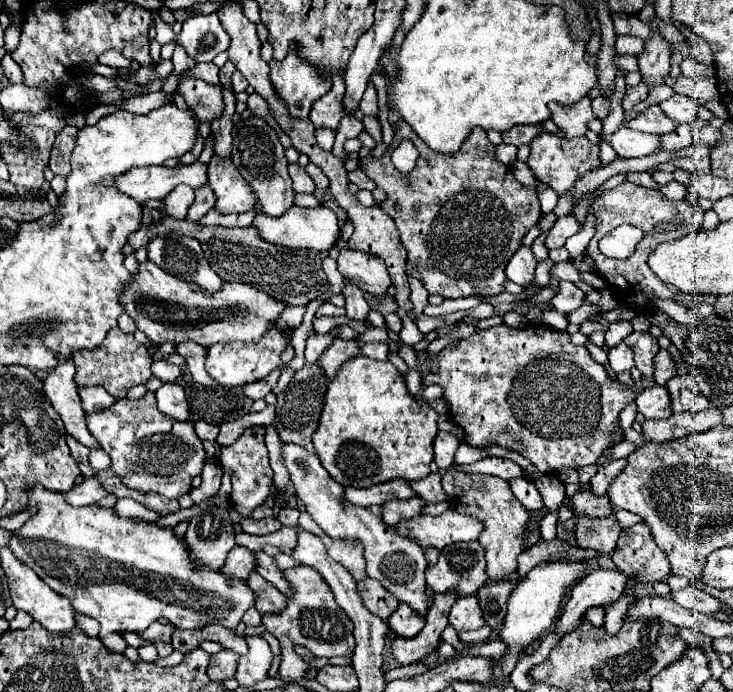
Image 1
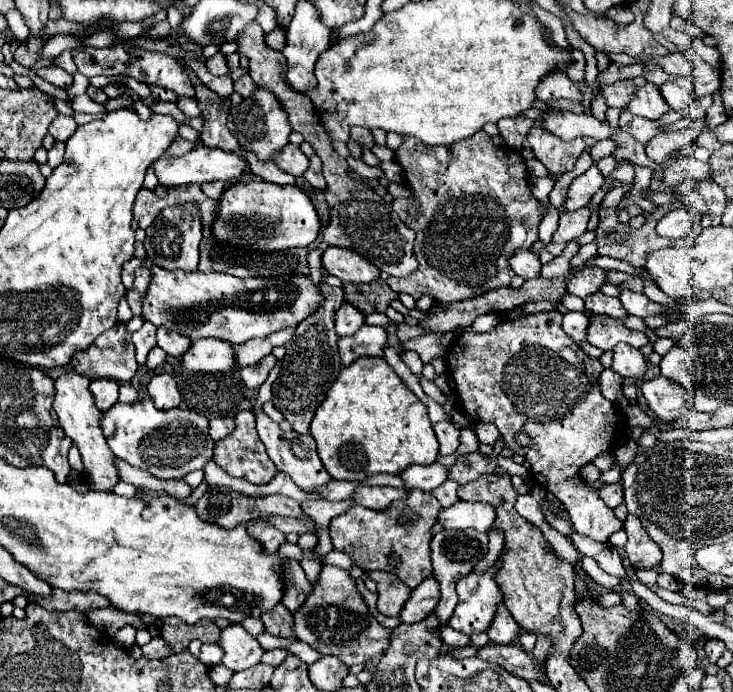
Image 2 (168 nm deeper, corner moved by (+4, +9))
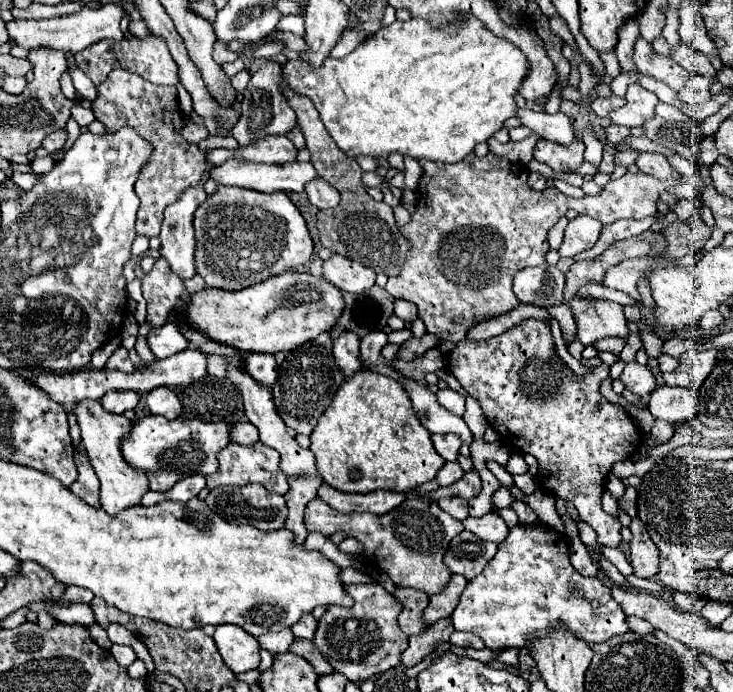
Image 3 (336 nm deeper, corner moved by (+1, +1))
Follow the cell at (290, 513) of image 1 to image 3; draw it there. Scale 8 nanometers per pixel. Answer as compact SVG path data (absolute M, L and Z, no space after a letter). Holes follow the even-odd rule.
M262 484L214 488L208 494L206 504L210 506L210 510L218 512L218 516L222 516L230 524L250 524L250 526L256 526L258 530L264 530L264 532L282 529L288 514L284 496L266 490Z

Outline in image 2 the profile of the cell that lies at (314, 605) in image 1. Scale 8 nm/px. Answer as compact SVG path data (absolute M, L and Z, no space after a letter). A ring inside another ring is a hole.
M323 566L317 582L313 584L313 592L297 608L297 612L293 612L293 618L293 632L299 640L307 642L325 656L337 656L347 666L369 662L371 658L383 654L389 646L391 630L383 628L369 614L367 604L363 602L359 590L355 588L355 580L349 578L347 570L335 566Z

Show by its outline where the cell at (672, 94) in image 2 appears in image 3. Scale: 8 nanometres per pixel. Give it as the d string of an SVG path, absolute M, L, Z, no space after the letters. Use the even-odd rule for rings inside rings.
M692 74L690 80L686 82L686 86L678 92L682 102L698 106L706 100L710 100L710 86L716 82L716 78L708 78L708 76L696 76Z

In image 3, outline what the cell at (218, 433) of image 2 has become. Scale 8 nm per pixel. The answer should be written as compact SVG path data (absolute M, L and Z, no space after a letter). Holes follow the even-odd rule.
M238 422L232 428L232 438L236 444L244 444L244 446L256 444L258 442L258 428L254 428L254 424L250 424L250 422Z

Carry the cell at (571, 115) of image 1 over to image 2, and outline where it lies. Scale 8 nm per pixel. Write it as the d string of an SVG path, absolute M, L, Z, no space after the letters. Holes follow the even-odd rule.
M553 72L541 80L541 84L535 88L537 98L547 104L549 100L571 100L571 102L581 102L581 92L579 88L567 78L565 72Z

